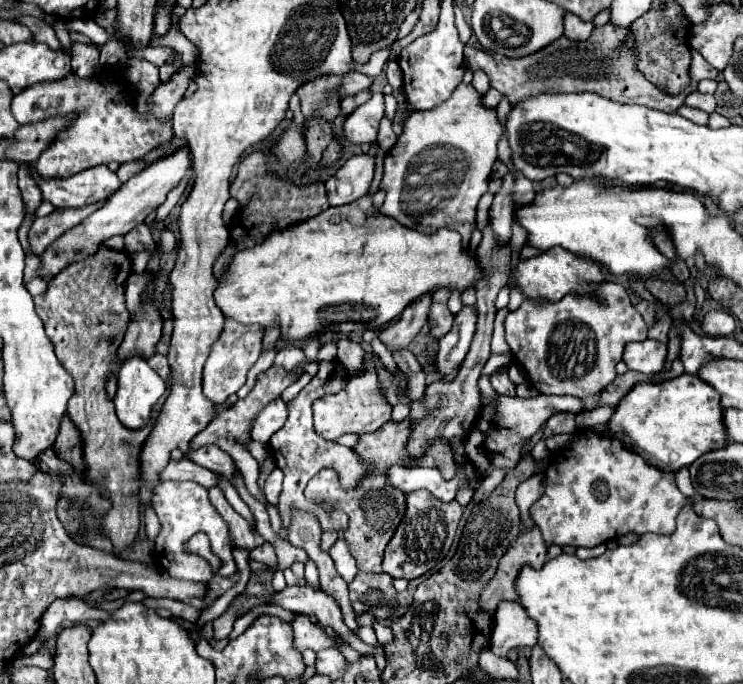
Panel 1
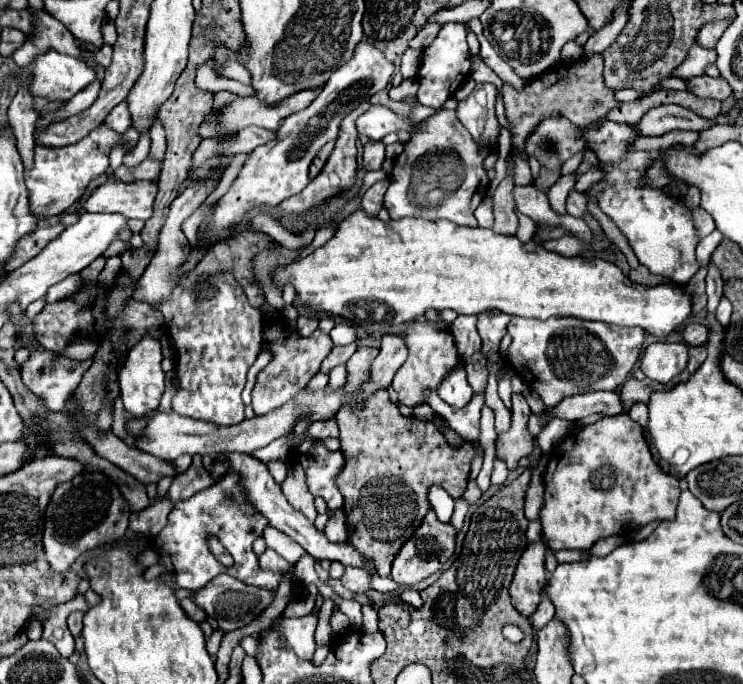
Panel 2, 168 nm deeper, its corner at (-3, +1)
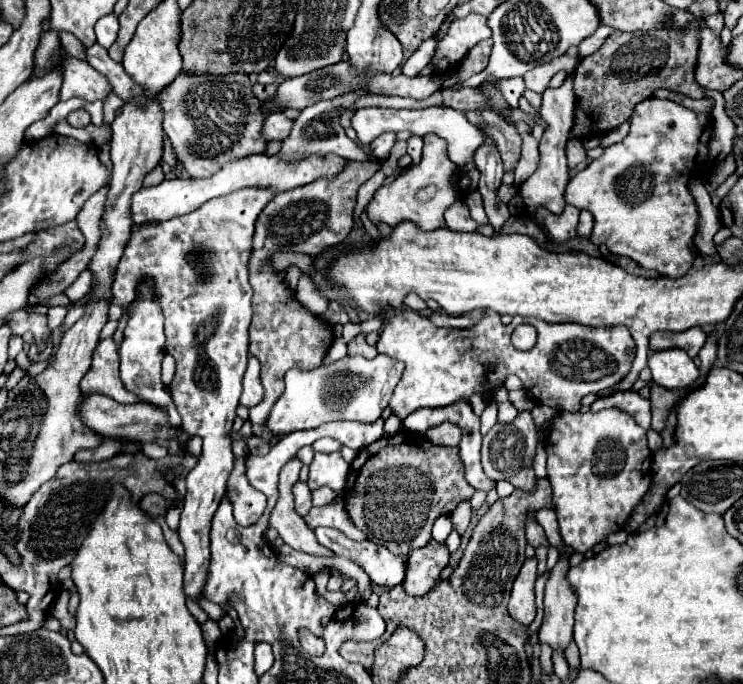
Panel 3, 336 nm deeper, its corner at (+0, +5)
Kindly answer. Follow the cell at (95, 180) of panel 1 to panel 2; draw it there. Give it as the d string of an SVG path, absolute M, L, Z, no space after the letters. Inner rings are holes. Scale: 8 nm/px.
M138 180L132 184L106 182L84 202L88 212L118 212L126 218L148 220L158 192L158 180Z

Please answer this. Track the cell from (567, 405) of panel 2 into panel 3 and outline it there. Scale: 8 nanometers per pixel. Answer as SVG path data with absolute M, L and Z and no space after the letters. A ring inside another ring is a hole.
M631 390L615 392L609 396L601 396L591 404L591 412L599 412L603 408L617 408L617 410L629 414L639 426L643 426L643 428L651 426L649 400L643 400L637 392L631 392Z

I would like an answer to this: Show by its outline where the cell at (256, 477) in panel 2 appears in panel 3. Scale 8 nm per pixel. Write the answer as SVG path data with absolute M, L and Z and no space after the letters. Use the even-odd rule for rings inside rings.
M317 528L313 530L319 544L333 550L337 556L353 560L361 566L373 584L379 586L397 586L405 578L405 556L393 556L385 546L377 546L369 540L355 542L343 536L339 530L333 528Z

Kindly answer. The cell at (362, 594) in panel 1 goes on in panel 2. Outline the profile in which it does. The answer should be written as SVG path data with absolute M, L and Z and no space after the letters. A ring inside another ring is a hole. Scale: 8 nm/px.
M350 566L344 570L344 576L340 580L342 580L344 588L358 592L358 594L368 592L368 588L370 588L370 574L364 574L364 570L356 570Z

